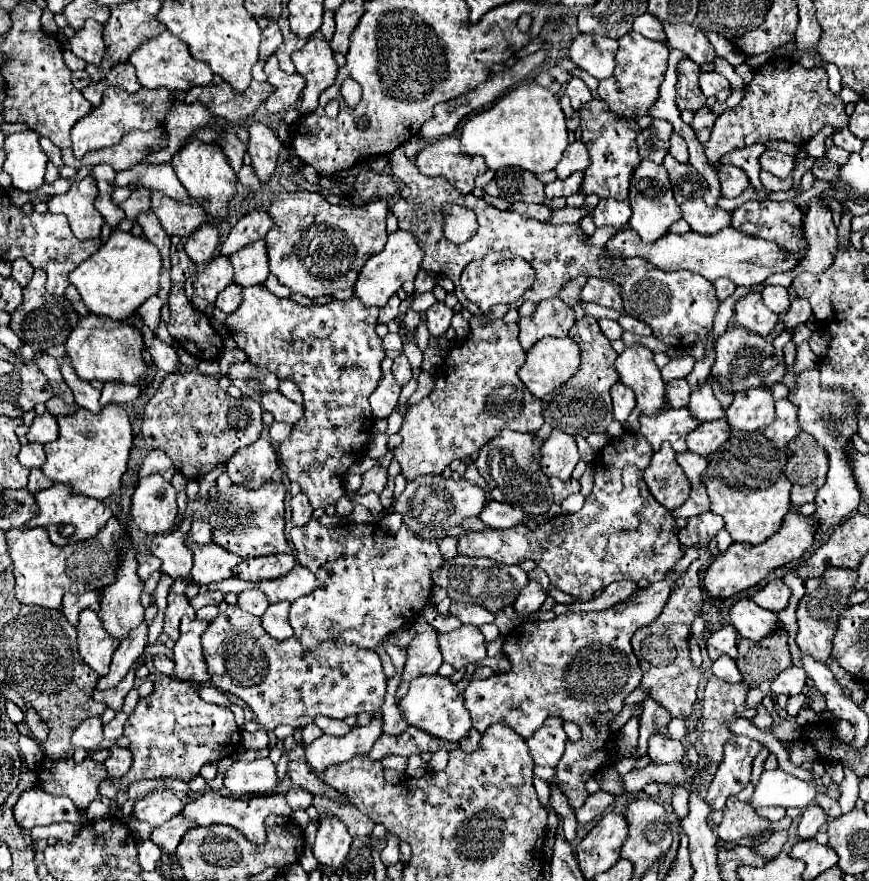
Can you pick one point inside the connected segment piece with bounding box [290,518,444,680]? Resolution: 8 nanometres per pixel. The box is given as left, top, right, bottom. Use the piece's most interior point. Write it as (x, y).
(371, 583)

